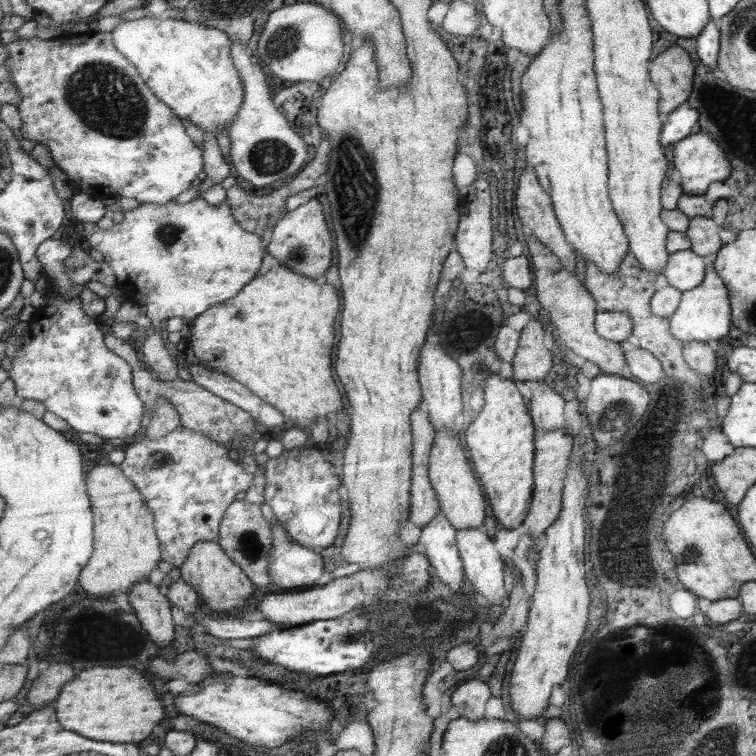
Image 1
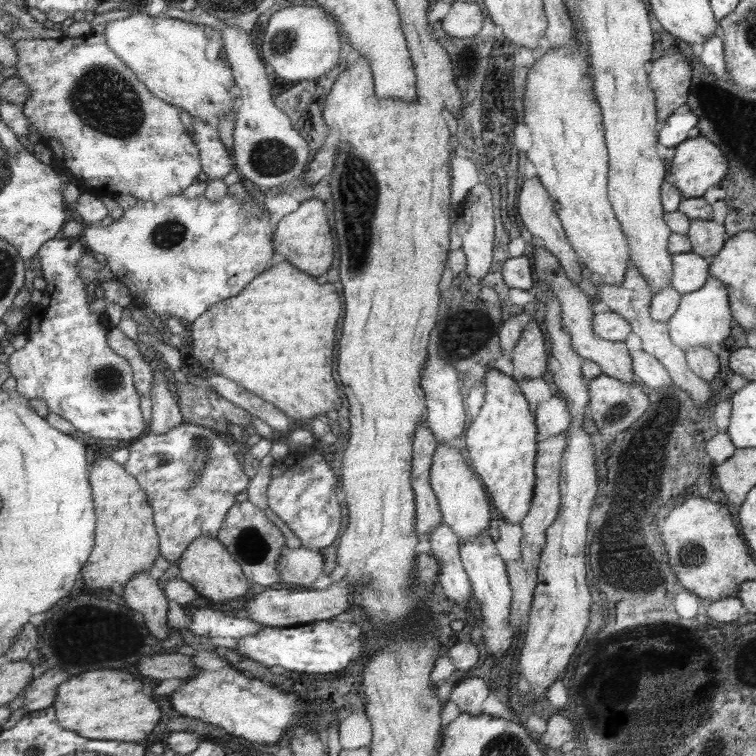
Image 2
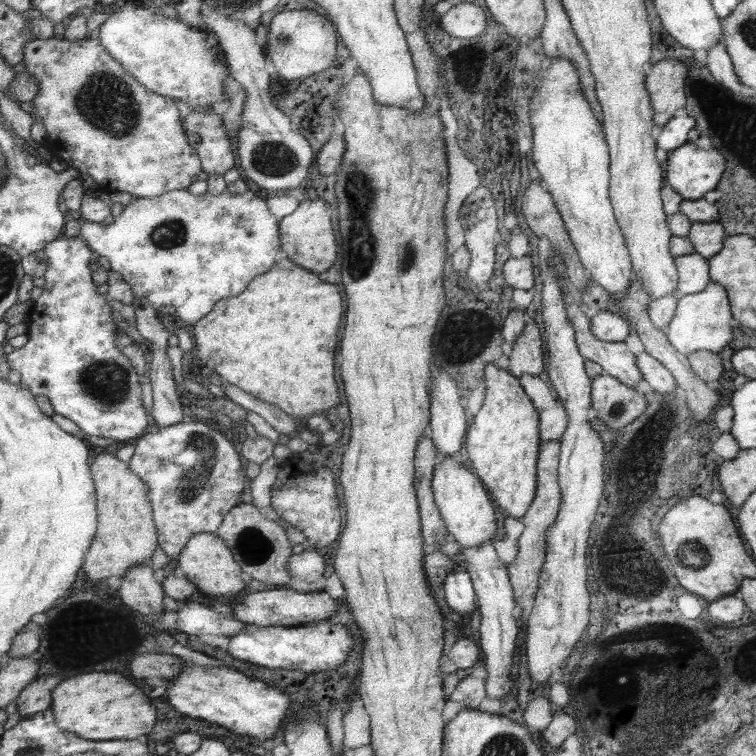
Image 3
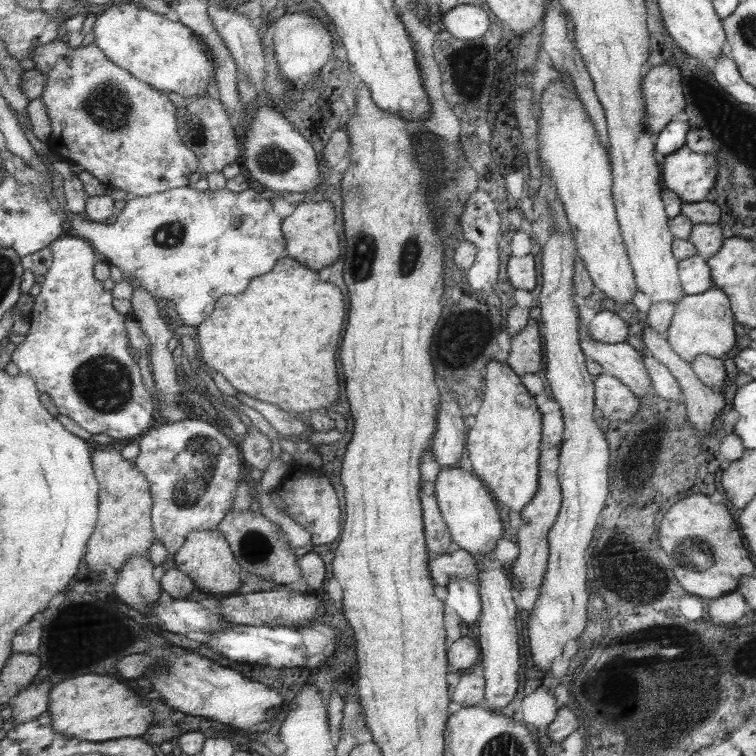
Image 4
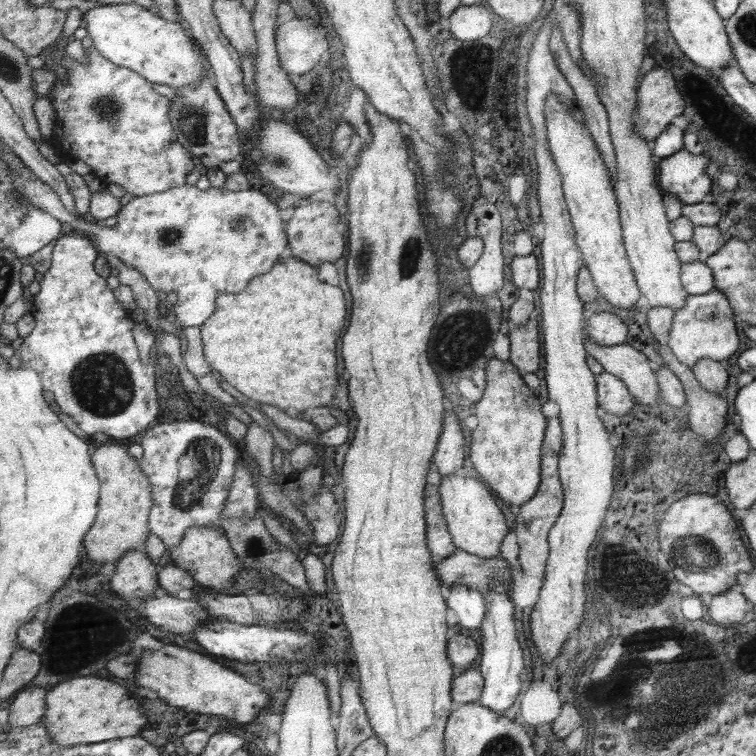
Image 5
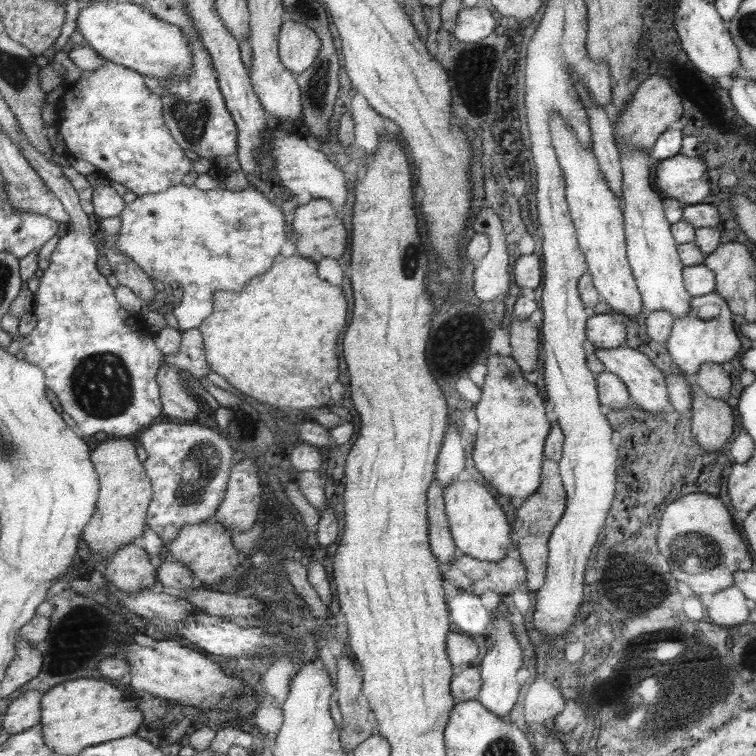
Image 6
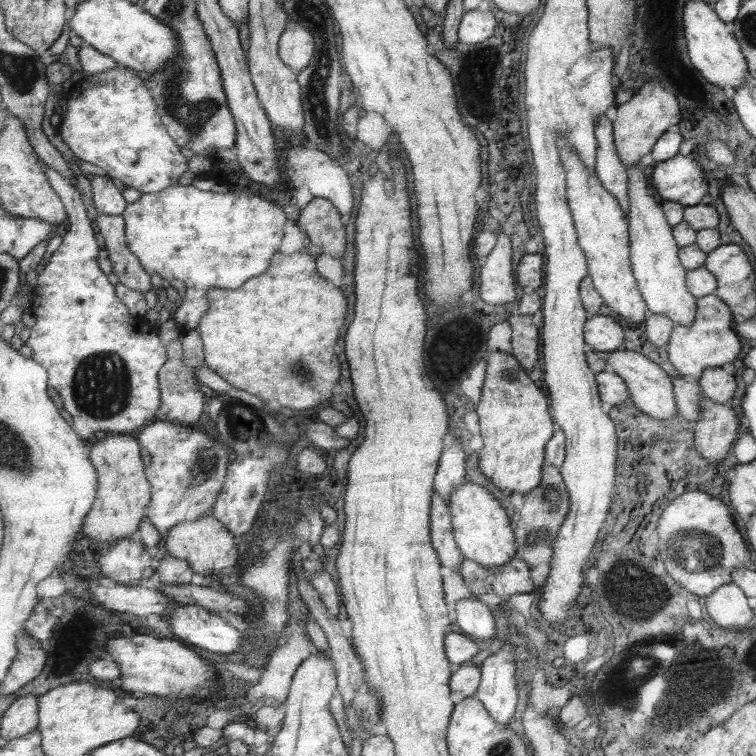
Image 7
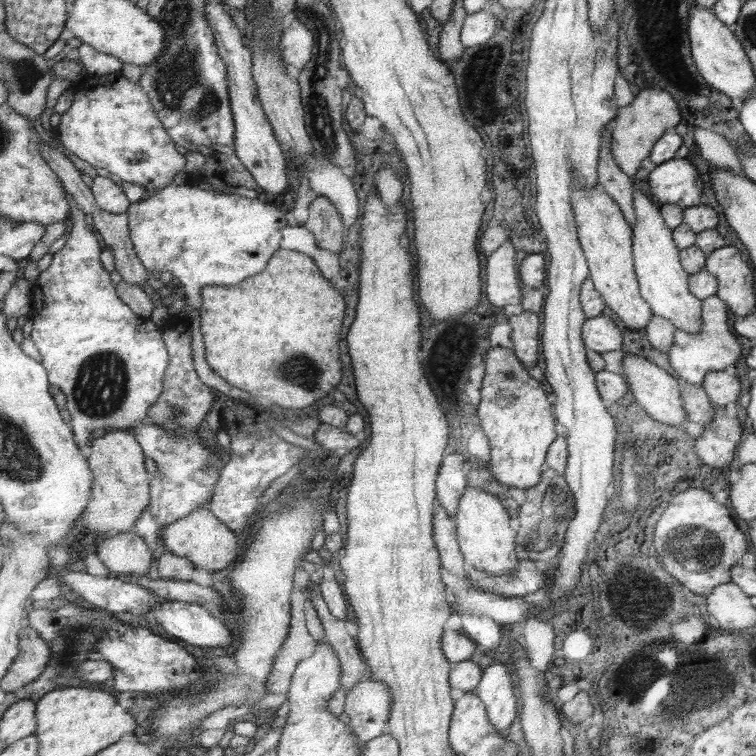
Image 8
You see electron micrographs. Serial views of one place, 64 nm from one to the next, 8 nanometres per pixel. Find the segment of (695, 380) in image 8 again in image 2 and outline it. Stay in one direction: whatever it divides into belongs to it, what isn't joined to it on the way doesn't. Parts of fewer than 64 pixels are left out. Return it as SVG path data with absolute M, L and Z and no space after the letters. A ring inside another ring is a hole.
M707 276L703 288L699 288L697 292L683 294L679 308L667 320L667 330L669 330L671 342L675 342L675 348L681 348L683 352L687 348L709 348L711 350L713 344L721 344L729 336L729 330L731 330L733 314L729 314L729 304L731 302L729 302L727 286L715 276Z

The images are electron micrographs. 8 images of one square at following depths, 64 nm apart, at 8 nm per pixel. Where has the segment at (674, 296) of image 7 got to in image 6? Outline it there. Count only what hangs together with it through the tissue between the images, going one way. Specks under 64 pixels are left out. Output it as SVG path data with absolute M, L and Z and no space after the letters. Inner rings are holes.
M623 148L619 150L621 164L621 212L625 218L625 242L627 260L637 280L645 312L671 312L675 318L689 316L691 294L683 282L683 262L679 258L679 242L671 234L671 222L663 218L661 198L651 188L649 160L645 152L633 150L631 154Z

